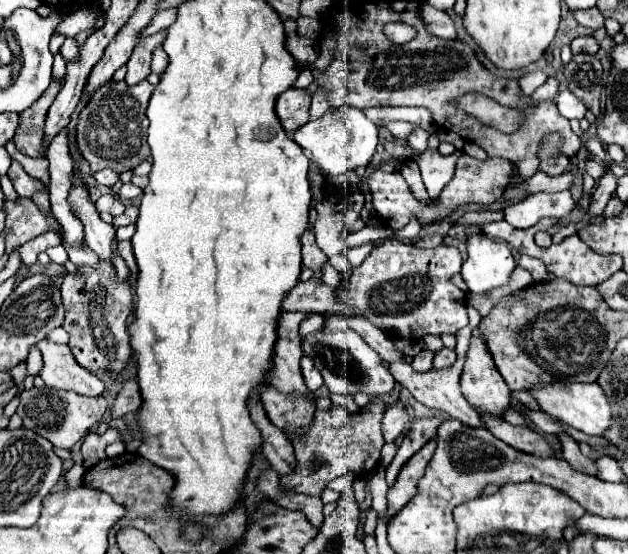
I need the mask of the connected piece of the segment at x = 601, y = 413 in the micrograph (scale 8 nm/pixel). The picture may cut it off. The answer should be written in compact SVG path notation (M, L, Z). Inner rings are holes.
M556 382L550 386L540 386L538 390L534 388L530 392L538 400L542 410L546 410L548 414L566 422L568 426L582 430L588 436L602 436L612 424L610 400L604 394L604 390L600 390L600 386L596 382L594 384L562 384L562 382Z

